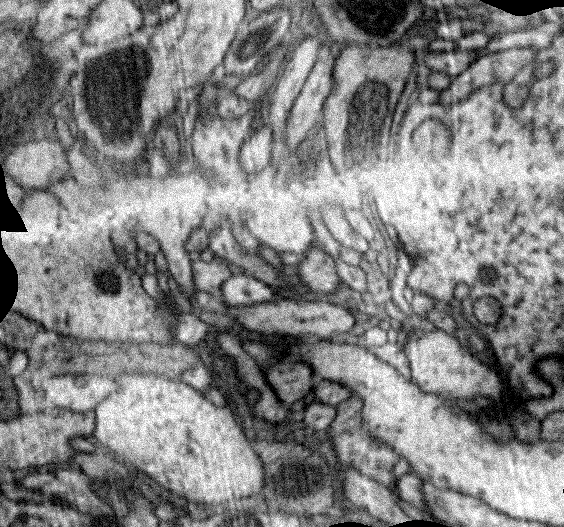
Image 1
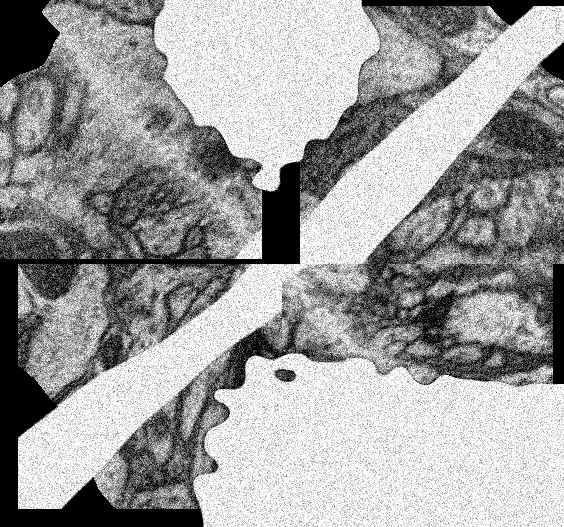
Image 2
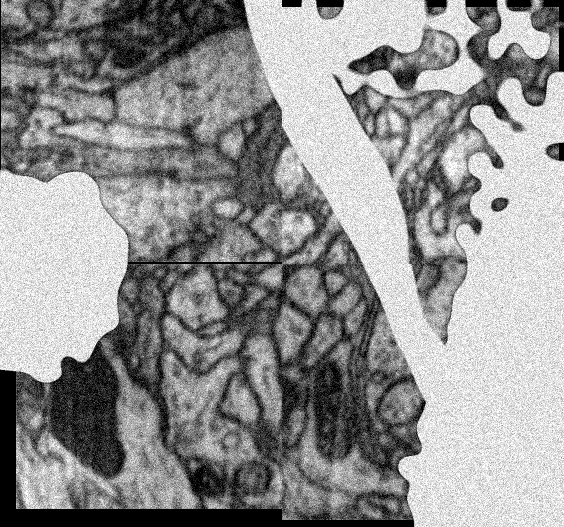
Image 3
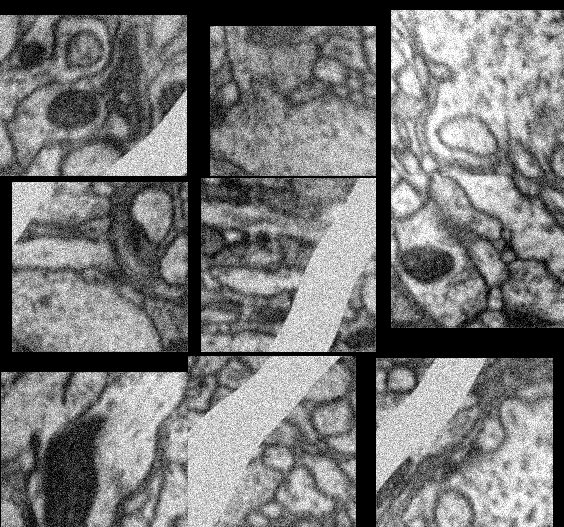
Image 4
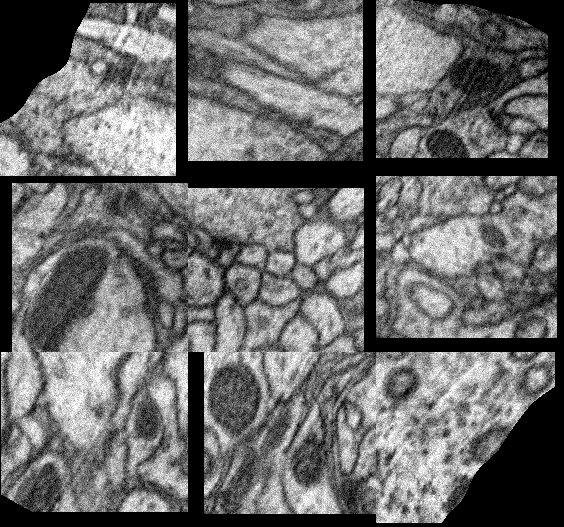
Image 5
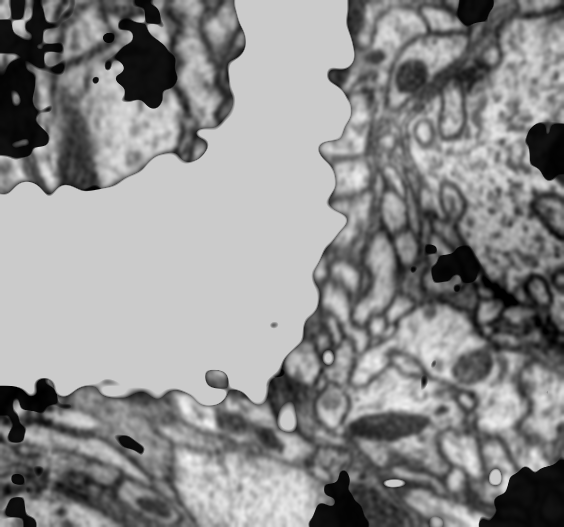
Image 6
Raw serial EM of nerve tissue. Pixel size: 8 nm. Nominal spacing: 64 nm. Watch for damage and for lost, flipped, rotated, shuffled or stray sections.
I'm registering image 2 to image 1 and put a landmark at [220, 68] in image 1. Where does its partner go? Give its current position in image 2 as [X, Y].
[108, 327]

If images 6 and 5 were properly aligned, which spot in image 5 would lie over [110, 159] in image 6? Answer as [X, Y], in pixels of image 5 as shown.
[100, 298]

